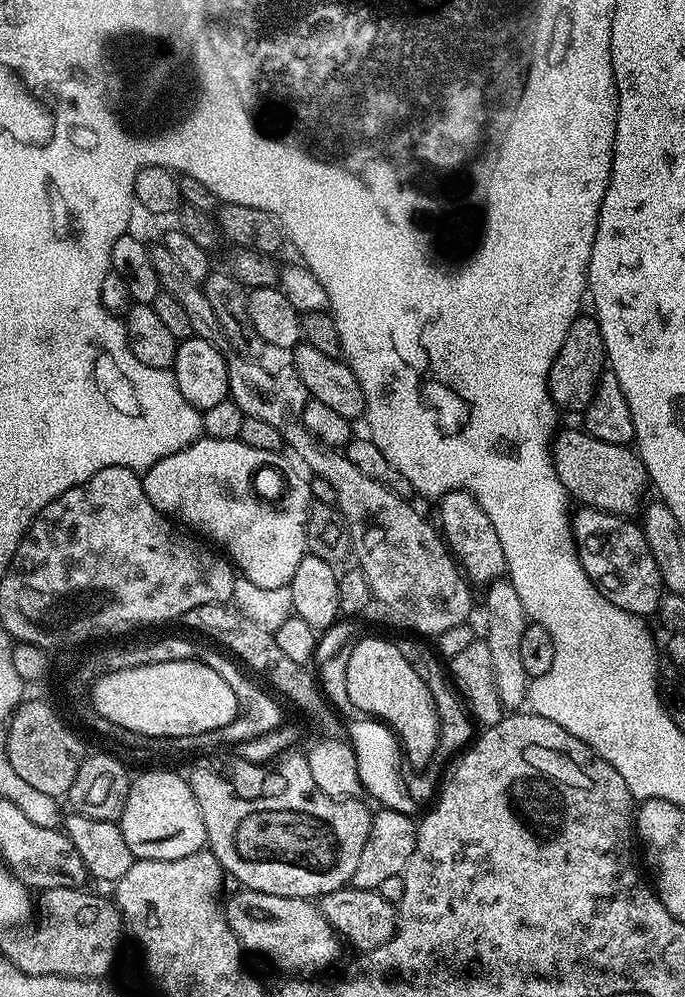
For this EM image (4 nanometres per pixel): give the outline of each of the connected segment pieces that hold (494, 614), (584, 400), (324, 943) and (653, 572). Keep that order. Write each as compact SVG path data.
M501 578L487 585L488 593L484 596L484 608L488 611L488 633L486 639L490 646L490 655L494 661L494 684L498 686L498 698L505 710L520 710L525 707L528 698L530 678L522 667L521 643L522 634L530 623L514 590L511 580Z
M581 314L572 321L570 330L566 330L566 342L562 342L562 350L558 350L558 358L554 358L554 366L550 366L548 397L556 403L561 413L582 414L590 406L600 376L605 370L606 357L602 330L598 326L595 315Z
M236 890L228 901L222 904L222 911L230 930L240 939L241 945L249 953L257 952L268 960L273 960L280 968L285 968L288 974L320 974L323 968L328 968L340 956L342 949L342 938L326 922L319 907L312 900L302 898L282 898L274 894L262 894L261 892L250 892L247 890Z
M587 506L577 509L572 516L572 536L576 539L576 553L580 555L580 561L590 582L594 582L594 586L598 586L602 595L614 602L614 606L641 618L655 617L666 589L658 574L658 562L654 562L654 554L650 554L650 546L646 546L643 527L639 523L631 524L631 519L616 516L612 512L603 512Z

